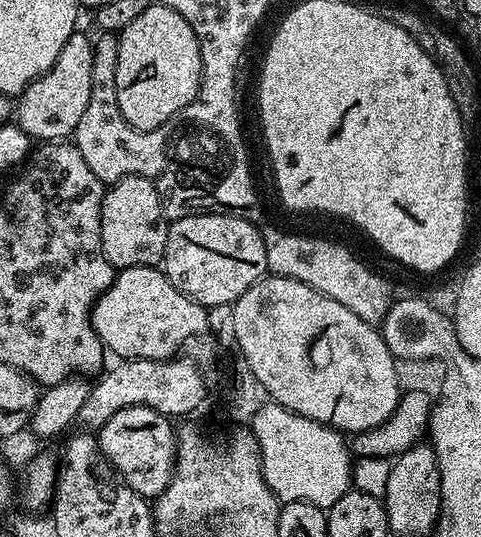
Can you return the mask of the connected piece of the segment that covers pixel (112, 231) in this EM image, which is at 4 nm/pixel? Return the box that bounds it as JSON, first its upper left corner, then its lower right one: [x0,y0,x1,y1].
[100,176,168,270]

